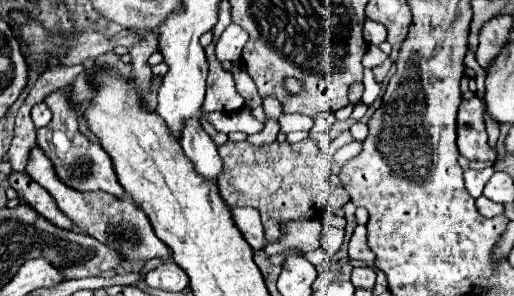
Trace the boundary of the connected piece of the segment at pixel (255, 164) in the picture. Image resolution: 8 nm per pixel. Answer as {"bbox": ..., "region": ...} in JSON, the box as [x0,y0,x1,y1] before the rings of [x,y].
{"bbox":[218,139,350,243],"region":[[[304,139],[294,145],[272,143],[262,147],[252,147],[246,141],[228,141],[218,147],[218,153],[224,161],[224,171],[218,183],[220,197],[228,207],[258,209],[266,233],[266,243],[282,239],[282,227],[286,221],[322,219],[330,209],[340,209],[350,201],[342,187],[316,179],[314,157],[320,153],[320,147],[312,139]]]}

